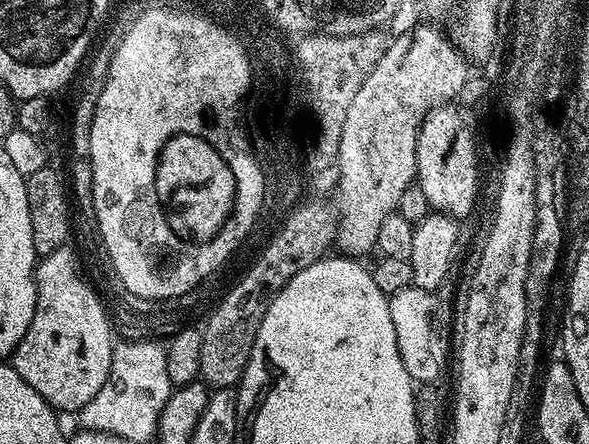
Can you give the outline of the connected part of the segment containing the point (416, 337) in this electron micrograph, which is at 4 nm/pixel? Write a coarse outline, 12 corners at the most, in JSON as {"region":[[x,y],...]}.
{"region":[[389,296],[400,361],[418,385],[442,375],[452,335],[439,296]]}

